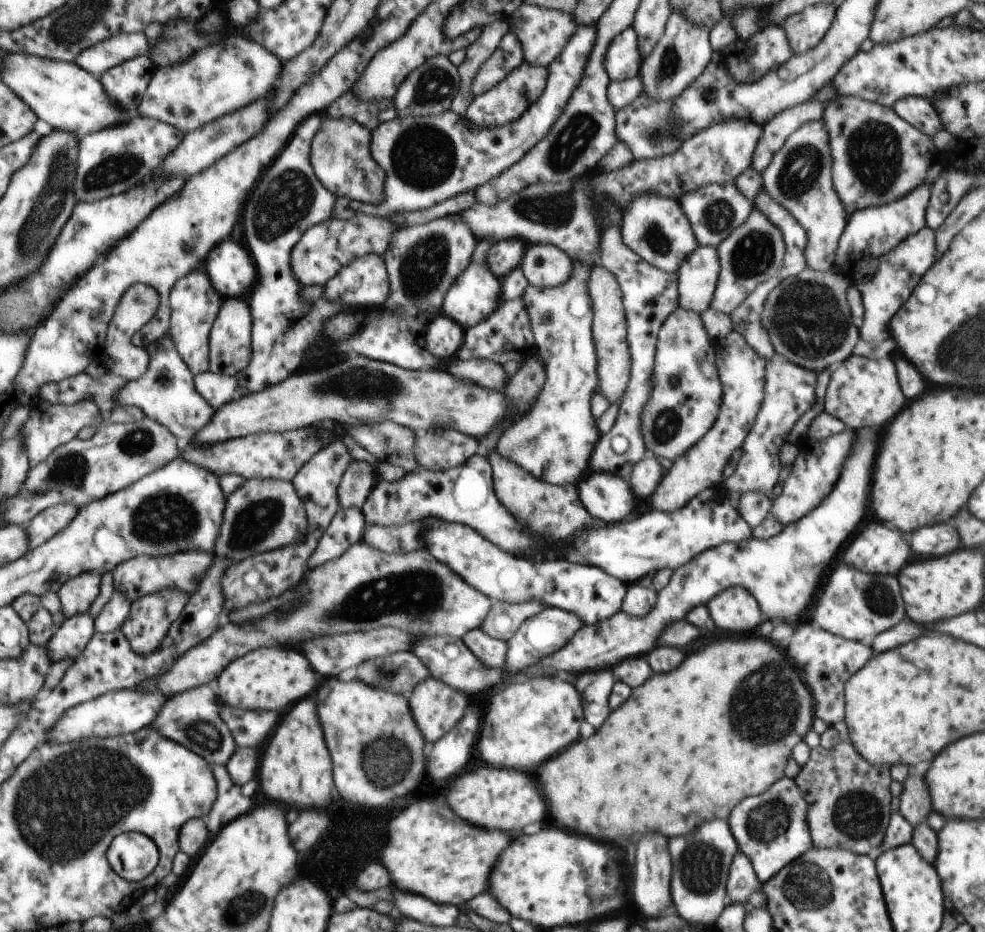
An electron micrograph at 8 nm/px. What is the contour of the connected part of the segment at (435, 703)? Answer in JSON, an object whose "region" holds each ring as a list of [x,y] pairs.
{"region":[[[430,676],[412,690],[409,707],[426,742],[438,742],[466,714],[467,695]]]}

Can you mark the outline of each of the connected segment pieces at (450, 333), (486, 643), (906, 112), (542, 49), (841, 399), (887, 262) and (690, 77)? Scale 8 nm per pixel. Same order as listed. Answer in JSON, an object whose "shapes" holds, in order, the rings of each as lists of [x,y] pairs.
{"shapes":[[[[445,316],[430,319],[425,329],[425,345],[432,356],[450,358],[463,345],[465,329]]],[[[472,629],[462,637],[462,640],[486,668],[500,668],[506,662],[507,641],[490,638],[486,632],[482,632],[480,629]]],[[[906,96],[893,104],[896,114],[909,122],[920,132],[932,137],[942,130],[942,122],[938,112],[932,108],[930,101],[920,96]]],[[[526,2],[522,3],[512,16],[509,16],[508,22],[509,32],[516,34],[520,44],[522,44],[524,60],[528,64],[534,64],[534,66],[546,67],[560,56],[560,52],[564,50],[564,46],[568,44],[570,36],[574,34],[577,27],[573,15],[560,10],[532,6]]],[[[850,355],[831,371],[824,397],[824,409],[829,415],[844,422],[848,430],[877,427],[882,430],[882,426],[902,410],[904,402],[906,398],[900,390],[898,374],[892,360],[872,360]]],[[[923,228],[918,234],[909,236],[896,248],[883,254],[879,260],[868,257],[864,258],[861,264],[857,264],[853,272],[853,285],[856,285],[860,291],[864,307],[863,323],[859,328],[860,339],[866,340],[870,344],[880,344],[890,338],[888,324],[890,324],[892,316],[900,310],[900,306],[912,294],[914,286],[934,264],[934,236],[936,236],[936,232],[932,228]]],[[[672,9],[664,34],[654,50],[642,61],[639,77],[644,90],[640,96],[654,97],[664,102],[674,101],[704,74],[704,68],[710,64],[713,56],[714,50],[709,41],[708,30],[704,26],[692,24],[686,16]]]]}

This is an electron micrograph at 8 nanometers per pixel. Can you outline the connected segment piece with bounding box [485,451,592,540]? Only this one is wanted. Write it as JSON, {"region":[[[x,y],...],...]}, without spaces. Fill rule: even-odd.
{"region":[[[498,452],[485,453],[492,466],[493,490],[498,500],[530,530],[536,534],[544,534],[550,538],[566,538],[580,528],[590,526],[592,516],[584,510],[578,500],[578,492],[574,486],[550,486],[536,480],[529,472],[524,472],[520,466],[502,458]]]}

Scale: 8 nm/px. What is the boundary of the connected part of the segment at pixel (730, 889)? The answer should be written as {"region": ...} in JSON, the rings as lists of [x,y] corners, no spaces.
{"region":[[[738,851],[738,854],[734,856],[732,864],[728,871],[728,878],[725,880],[726,891],[730,897],[730,904],[744,904],[748,908],[750,896],[762,889],[763,883],[758,880],[754,868],[748,856],[742,851]]]}

